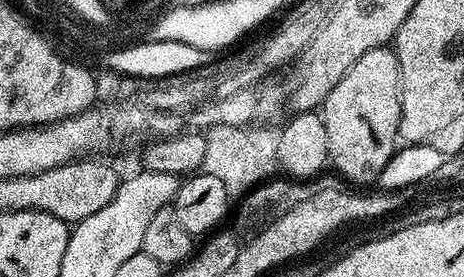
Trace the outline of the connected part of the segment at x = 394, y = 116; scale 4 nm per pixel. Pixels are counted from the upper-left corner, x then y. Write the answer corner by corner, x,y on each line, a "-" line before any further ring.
389,46
368,49
328,93
320,114
324,133
328,133
329,162
354,183
374,183
396,152
400,140
398,126
402,112
402,93
398,77
398,58

